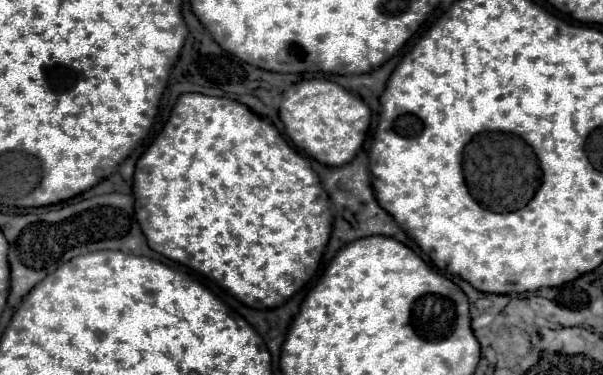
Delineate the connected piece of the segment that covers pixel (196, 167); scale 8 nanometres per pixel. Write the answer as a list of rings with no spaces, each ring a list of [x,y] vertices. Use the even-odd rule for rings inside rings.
[[[181,94],[175,108],[171,110],[171,116],[157,136],[157,140],[149,146],[149,150],[139,158],[137,168],[134,173],[133,183],[134,214],[135,219],[141,224],[141,230],[151,246],[151,250],[161,252],[163,256],[181,262],[189,266],[191,270],[197,270],[229,290],[237,300],[251,308],[277,308],[281,306],[287,298],[291,298],[297,290],[301,290],[311,276],[315,274],[320,263],[323,252],[329,242],[332,232],[331,204],[329,196],[321,186],[319,176],[313,172],[309,160],[305,160],[297,150],[293,150],[279,130],[265,118],[257,116],[251,112],[245,104],[229,100],[229,98],[215,98],[215,96],[205,96],[205,94]]]

